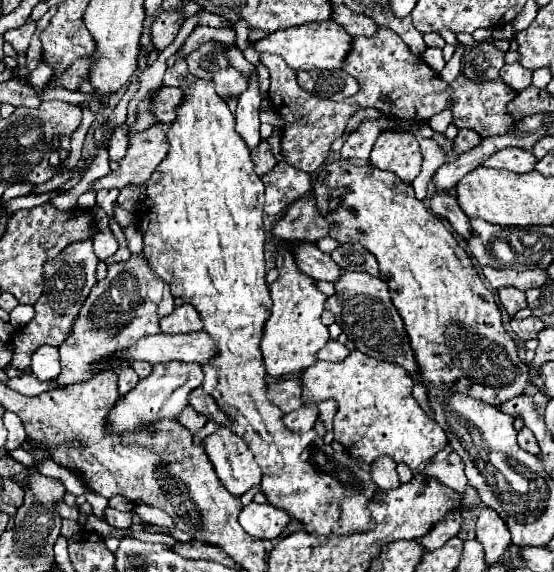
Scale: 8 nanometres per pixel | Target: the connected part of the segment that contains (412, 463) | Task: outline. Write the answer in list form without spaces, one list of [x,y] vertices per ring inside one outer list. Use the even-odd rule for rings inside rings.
[[[352,350],[342,362],[318,362],[300,376],[304,406],[284,414],[282,422],[294,434],[306,434],[318,418],[318,404],[332,398],[338,404],[334,416],[334,440],[352,456],[370,464],[374,458],[388,454],[396,462],[406,462],[412,470],[448,446],[446,432],[432,422],[412,398],[414,380],[410,374],[386,360],[376,360],[360,350]]]

